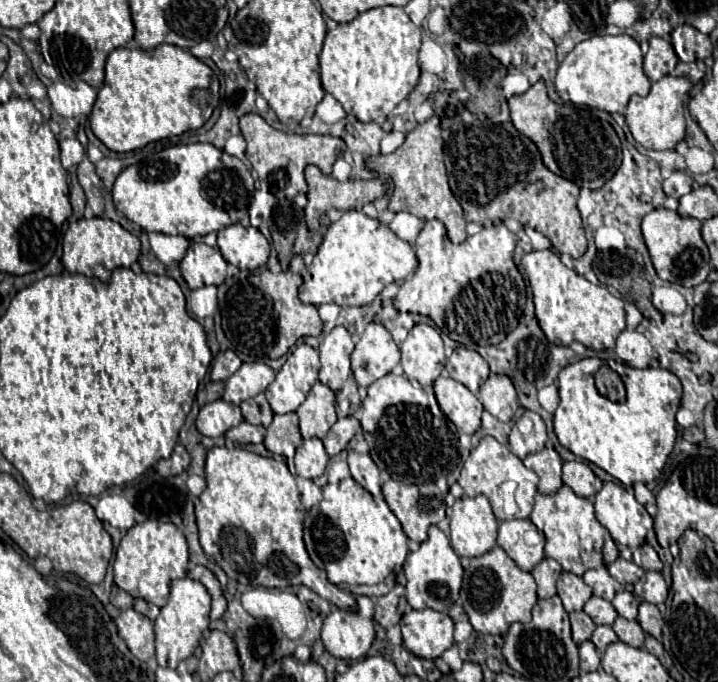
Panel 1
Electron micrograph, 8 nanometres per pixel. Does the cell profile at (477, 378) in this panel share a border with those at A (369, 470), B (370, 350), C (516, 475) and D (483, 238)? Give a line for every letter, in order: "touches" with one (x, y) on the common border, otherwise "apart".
A: apart
B: apart
C: apart
D: touches (465, 346)

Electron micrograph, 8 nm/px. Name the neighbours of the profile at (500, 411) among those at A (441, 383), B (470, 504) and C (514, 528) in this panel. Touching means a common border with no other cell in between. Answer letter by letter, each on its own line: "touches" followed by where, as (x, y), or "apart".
A: touches (480, 401)
B: apart
C: apart

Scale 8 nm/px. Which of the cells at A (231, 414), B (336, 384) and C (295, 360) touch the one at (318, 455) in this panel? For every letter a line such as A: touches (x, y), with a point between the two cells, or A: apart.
A: apart
B: apart
C: apart

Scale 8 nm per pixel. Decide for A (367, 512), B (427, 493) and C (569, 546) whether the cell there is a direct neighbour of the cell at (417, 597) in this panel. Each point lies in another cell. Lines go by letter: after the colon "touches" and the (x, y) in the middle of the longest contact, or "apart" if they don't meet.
A: touches (405, 560)
B: touches (427, 533)
C: apart

